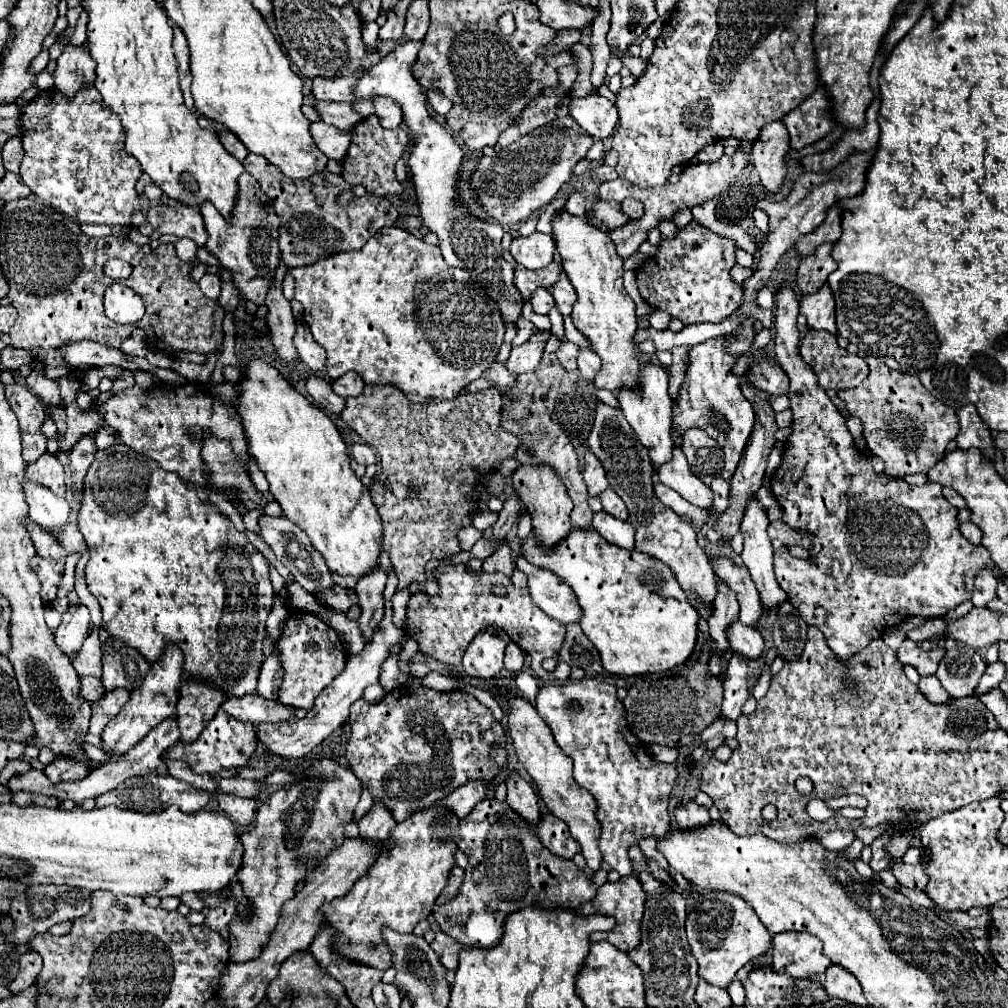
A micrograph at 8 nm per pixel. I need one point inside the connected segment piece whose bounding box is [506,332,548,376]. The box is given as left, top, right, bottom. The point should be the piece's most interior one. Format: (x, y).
(525, 358)

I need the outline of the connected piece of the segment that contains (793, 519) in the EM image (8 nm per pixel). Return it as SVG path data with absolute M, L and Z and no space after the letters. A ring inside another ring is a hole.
M788 282L774 294L774 352L780 368L790 378L790 408L794 412L794 430L784 444L784 460L772 476L772 492L782 506L782 520L792 528L804 528L820 538L822 550L814 560L794 558L788 550L774 552L774 570L778 584L788 592L788 600L800 610L806 624L818 626L832 652L838 658L850 658L856 650L868 646L868 642L880 638L886 628L900 626L906 616L936 618L944 616L948 610L972 598L972 588L978 572L990 570L1004 582L1004 574L992 562L988 550L980 544L968 542L960 534L958 508L954 508L944 496L942 486L908 486L904 480L892 480L884 474L876 474L870 462L856 450L854 438L846 428L844 416L832 404L820 386L816 386L814 372L802 362L798 354L798 294ZM848 556L852 568L844 580L844 574L836 574L838 562Z

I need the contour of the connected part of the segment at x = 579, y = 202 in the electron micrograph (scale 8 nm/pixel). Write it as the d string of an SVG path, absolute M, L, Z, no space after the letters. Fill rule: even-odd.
M572 192L572 194L568 196L564 208L566 208L570 214L576 214L576 216L588 212L588 210L586 210L586 198L584 198L580 192Z

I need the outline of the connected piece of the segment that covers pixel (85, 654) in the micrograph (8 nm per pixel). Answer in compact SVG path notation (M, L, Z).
M94 626L90 636L84 640L84 646L80 648L80 652L72 658L72 664L74 664L74 670L76 672L82 672L82 674L92 674L96 678L102 676L102 670L100 670L100 640L98 640L98 628Z

